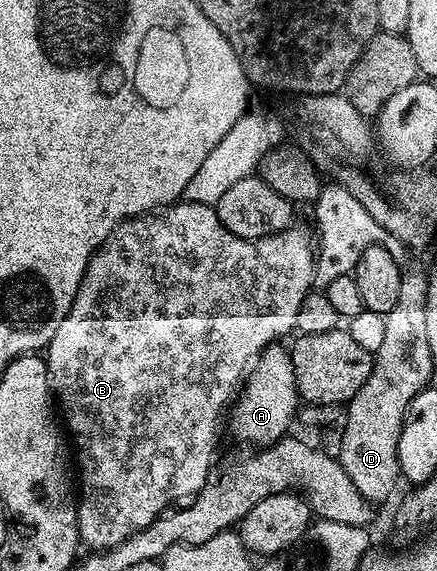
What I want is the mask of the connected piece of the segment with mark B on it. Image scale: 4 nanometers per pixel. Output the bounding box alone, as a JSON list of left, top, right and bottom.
[46,200,316,551]

